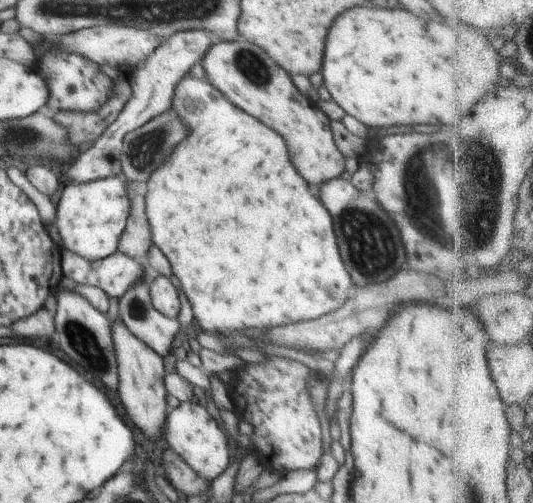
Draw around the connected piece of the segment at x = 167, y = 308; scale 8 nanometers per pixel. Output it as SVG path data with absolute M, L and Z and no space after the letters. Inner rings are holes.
M154 275L149 284L149 296L152 307L164 317L177 318L181 309L180 298L176 286L170 278Z

